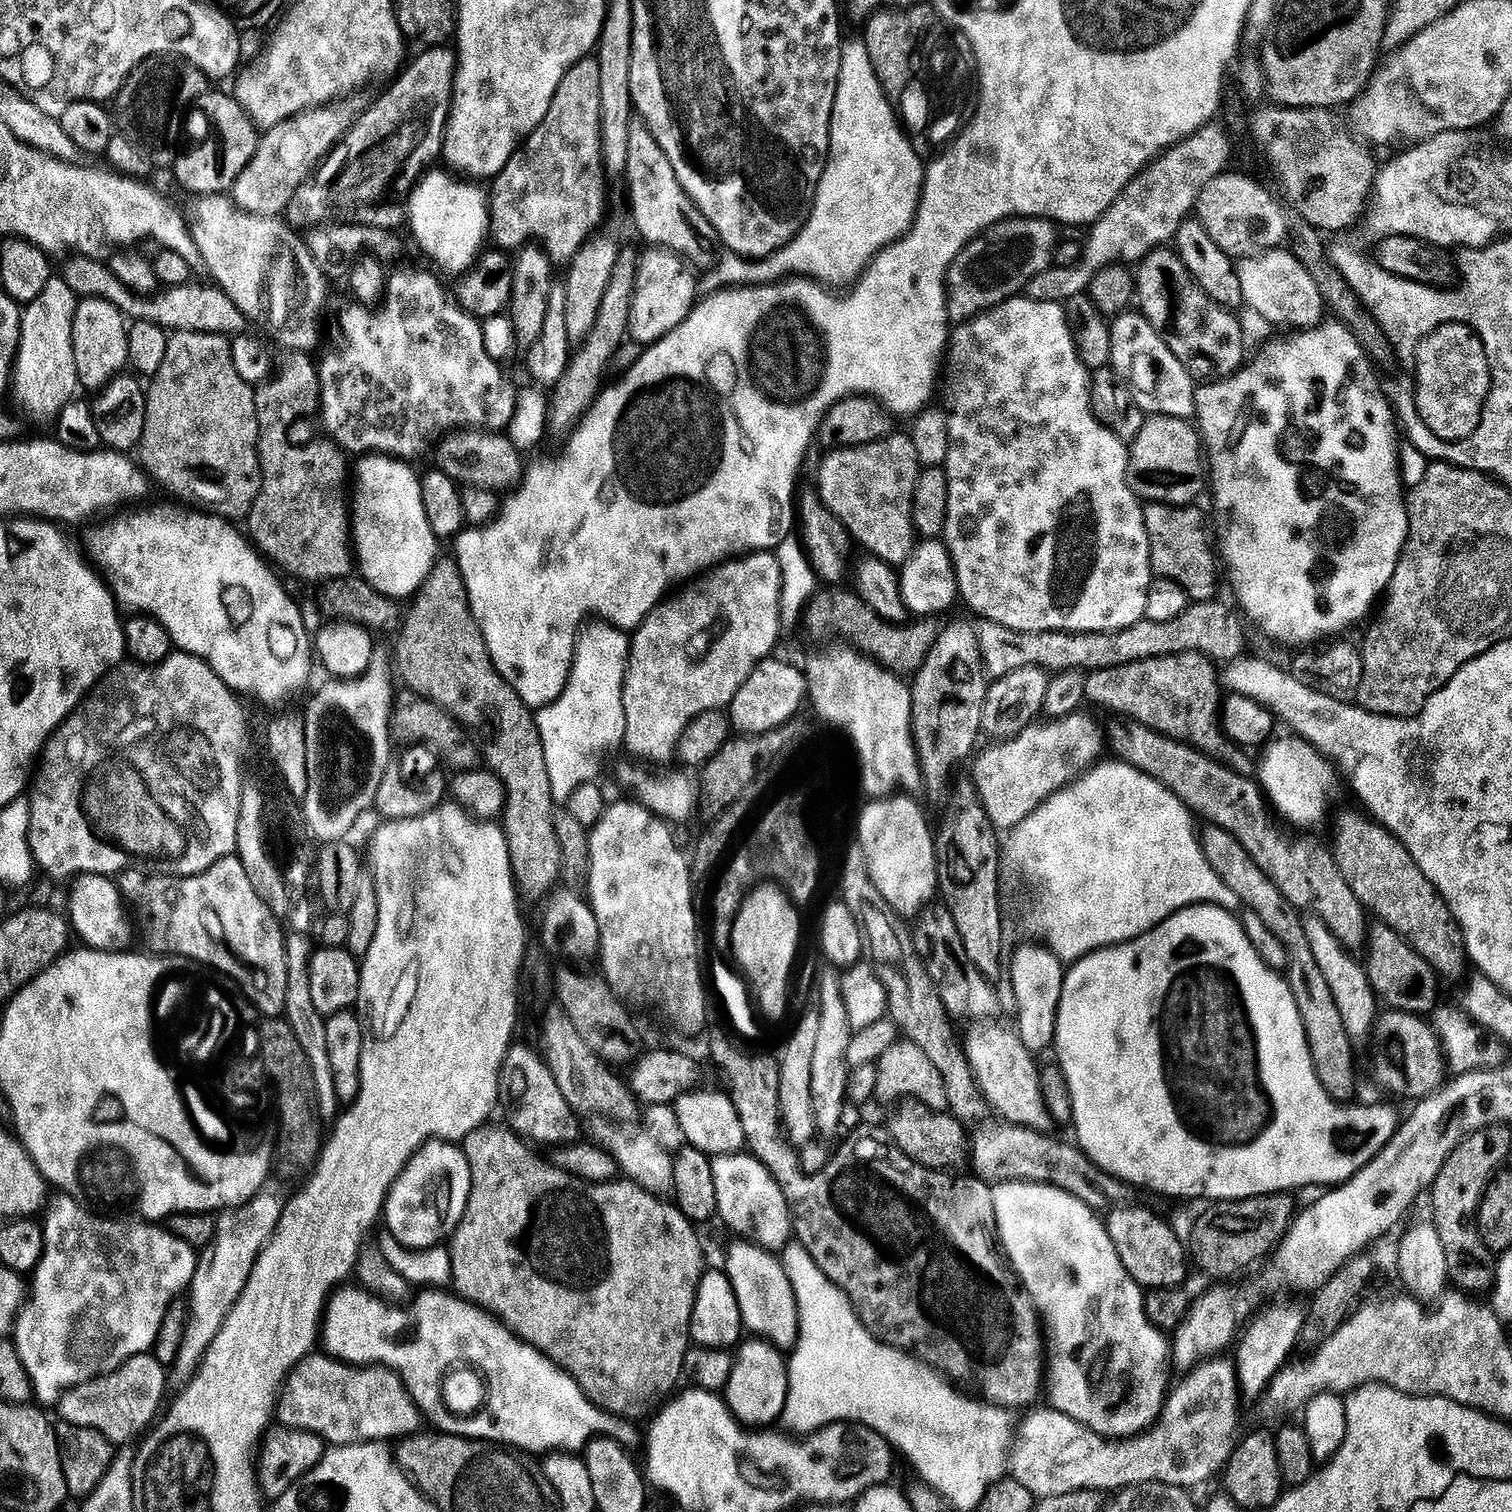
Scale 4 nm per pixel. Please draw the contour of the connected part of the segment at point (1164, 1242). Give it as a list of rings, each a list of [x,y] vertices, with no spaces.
[[[1116,1206],[1107,1213],[1106,1227],[1108,1237],[1116,1248],[1122,1266],[1132,1275],[1141,1289],[1175,1289],[1183,1285],[1188,1276],[1190,1256],[1185,1241],[1176,1236],[1176,1232],[1167,1219],[1155,1216],[1148,1208]]]

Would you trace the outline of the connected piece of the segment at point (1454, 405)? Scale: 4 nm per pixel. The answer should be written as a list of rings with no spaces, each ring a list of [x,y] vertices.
[[[1446,323],[1419,344],[1417,356],[1418,378],[1414,383],[1422,420],[1437,441],[1467,443],[1474,436],[1468,431],[1468,422],[1481,422],[1492,389],[1492,364],[1485,344],[1468,325]]]

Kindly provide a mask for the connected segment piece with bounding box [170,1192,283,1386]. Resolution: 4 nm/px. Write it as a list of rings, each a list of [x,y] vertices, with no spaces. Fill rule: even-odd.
[[[272,1192],[272,1196],[261,1196],[257,1193],[260,1200],[253,1197],[256,1204],[249,1201],[252,1208],[248,1208],[248,1212],[241,1212],[239,1208],[233,1209],[236,1216],[229,1216],[225,1211],[217,1222],[217,1234],[212,1242],[210,1250],[205,1251],[199,1257],[196,1273],[190,1285],[190,1305],[191,1316],[189,1324],[185,1332],[181,1350],[174,1355],[176,1365],[170,1368],[170,1376],[173,1381],[177,1380],[177,1385],[183,1386],[192,1379],[196,1369],[199,1368],[201,1362],[204,1361],[204,1355],[208,1352],[208,1348],[214,1342],[214,1338],[218,1338],[218,1330],[222,1330],[222,1326],[226,1322],[226,1318],[230,1314],[230,1310],[238,1302],[238,1298],[242,1294],[242,1290],[246,1286],[246,1282],[250,1278],[250,1274],[256,1265],[256,1259],[260,1257],[260,1251],[267,1246],[268,1241],[272,1239],[274,1230],[278,1226],[278,1222],[282,1218],[283,1212],[280,1210],[280,1192]]]

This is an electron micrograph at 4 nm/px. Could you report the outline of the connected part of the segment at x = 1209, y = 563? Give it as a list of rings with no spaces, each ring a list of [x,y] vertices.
[[[1152,504],[1144,508],[1144,524],[1148,527],[1148,539],[1152,545],[1152,571],[1157,577],[1170,580],[1185,589],[1196,602],[1212,602],[1217,599],[1216,587],[1222,580],[1222,572],[1216,569],[1218,552],[1208,541],[1208,524],[1196,508],[1175,508],[1172,504]]]

